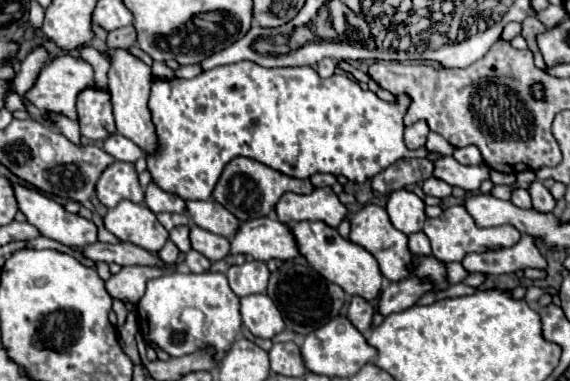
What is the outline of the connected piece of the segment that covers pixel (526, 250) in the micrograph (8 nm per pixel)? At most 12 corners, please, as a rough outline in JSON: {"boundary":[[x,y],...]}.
{"boundary":[[526,236],[510,248],[466,254],[466,272],[508,274],[546,268]]}

